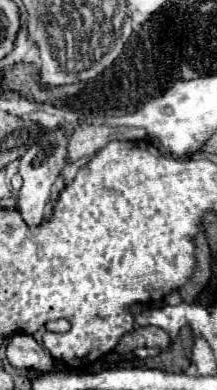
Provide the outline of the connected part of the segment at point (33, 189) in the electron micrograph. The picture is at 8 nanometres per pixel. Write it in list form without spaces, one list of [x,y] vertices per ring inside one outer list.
[[[55,130],[55,132],[45,134],[21,158],[21,162],[19,162],[19,174],[23,178],[23,186],[17,192],[17,212],[21,214],[21,218],[25,220],[25,224],[29,228],[37,228],[43,222],[45,204],[49,200],[51,184],[61,174],[61,170],[65,168],[65,164],[67,164],[67,136],[63,134],[63,130]]]

